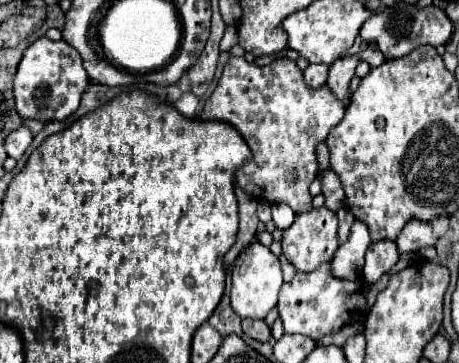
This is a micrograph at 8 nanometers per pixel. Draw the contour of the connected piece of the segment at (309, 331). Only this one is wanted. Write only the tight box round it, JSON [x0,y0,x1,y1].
[278,264,370,340]

